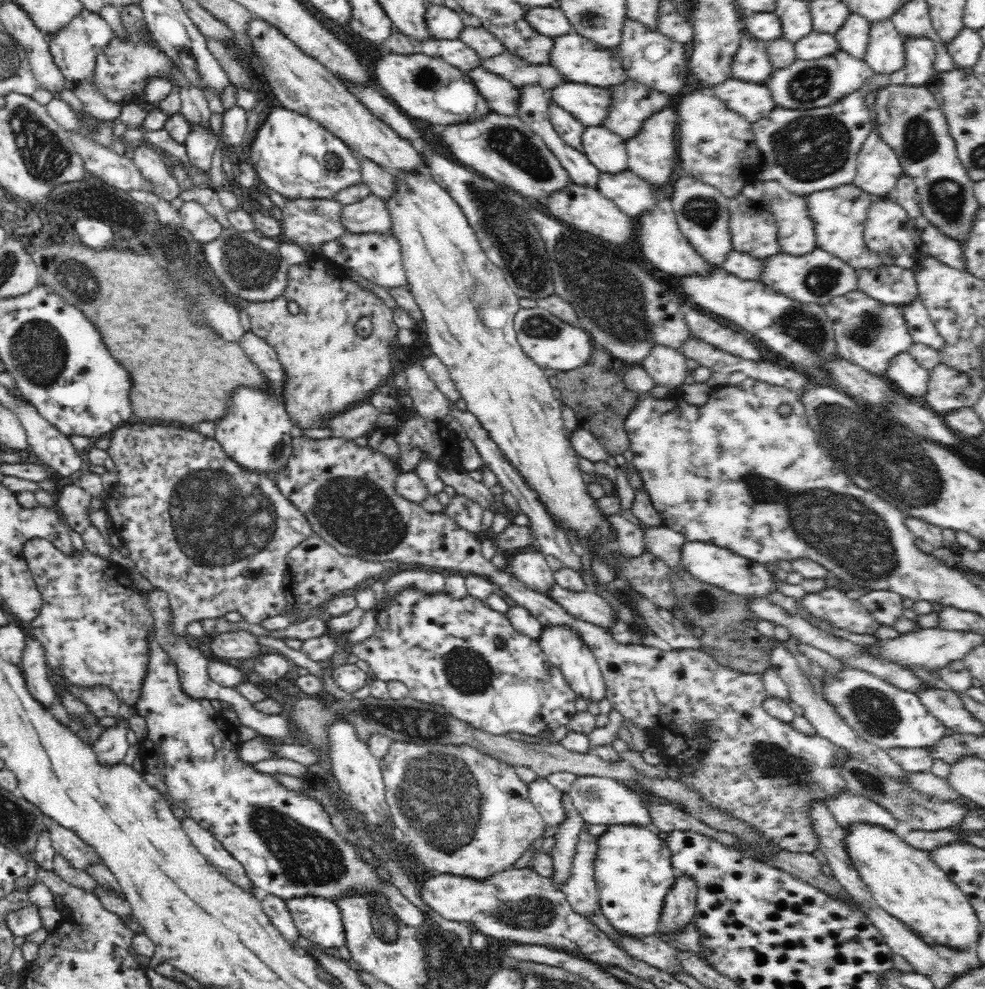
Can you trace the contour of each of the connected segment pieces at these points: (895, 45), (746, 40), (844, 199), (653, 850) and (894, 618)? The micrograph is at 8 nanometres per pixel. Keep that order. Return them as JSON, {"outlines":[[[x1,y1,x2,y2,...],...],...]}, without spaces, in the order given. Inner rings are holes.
{"outlines":[[[890,20,872,24,864,61,877,76,893,76,906,68,905,38]],[[743,27,741,37,740,48,734,56,731,78,766,83,776,69,770,59,769,41,752,35,748,27]],[[851,183,834,190,820,190,818,194,810,194,808,198,810,214,816,222,818,249,834,254,858,271,876,270,885,265,884,257,871,250,865,242,867,210,876,196]],[[610,825,608,830,601,834,593,866,594,884,599,908,612,925,635,936,654,934,658,931,659,918,666,895,675,883,677,876,677,873,671,868,670,855,667,842,647,828]],[[872,590,859,598,859,603,882,626,896,626,904,618,904,604,894,592]]]}

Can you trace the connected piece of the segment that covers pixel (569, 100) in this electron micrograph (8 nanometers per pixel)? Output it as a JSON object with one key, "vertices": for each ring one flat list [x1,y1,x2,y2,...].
{"vertices":[[566,82,549,95,587,127,604,126,614,106,614,91,601,86]]}

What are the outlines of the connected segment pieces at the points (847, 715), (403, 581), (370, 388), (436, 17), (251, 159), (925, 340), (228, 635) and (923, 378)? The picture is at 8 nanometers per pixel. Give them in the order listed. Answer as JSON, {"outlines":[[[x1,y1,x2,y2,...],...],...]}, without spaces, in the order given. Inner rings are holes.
{"outlines":[[[845,669,836,676,829,676,828,683,824,685,824,692,828,699,836,706,836,713,862,738,876,744,880,748,924,748,930,746,938,739,950,734,942,720,933,716,929,708,922,703,921,698,912,692,897,688,880,678,860,670]],[[403,570,388,580,385,590,395,591,403,586,414,586,429,593,438,592,445,588,445,577,440,572,430,570]],[[310,252,302,264,288,264,285,285,274,298,249,301,245,309,250,319,249,332,274,349,288,373,288,386,279,395,288,414,297,418,300,427,322,427,328,414,345,410,348,404,368,398,391,377,392,360,402,350,398,342,399,326,393,318,395,310,388,308,374,290,352,277,350,269,346,270,346,267,335,263,325,254,321,256,328,270,309,268,314,259],[360,318,368,318,372,323,372,332,368,337,356,333,354,324]],[[436,4,426,5,426,22,438,40,456,40,465,28,464,21,455,10]],[[282,106,273,107,256,131,256,138,249,144,247,163,258,174,257,180,262,181,272,192,280,193,287,198,300,198,300,196,303,198,332,198,336,190,360,182,357,157,351,154,350,147,343,139,337,137,317,120]],[[919,300,900,309,902,310,902,315,905,316,913,342,925,344,937,350,941,345,941,338,937,335,937,330,932,321,930,321,930,317,928,317,928,313,926,313,921,301]],[[229,631,220,633,210,642,212,655,224,659,248,661,260,656,260,644,256,637,246,631]],[[909,352,900,354,890,362,890,370,886,378,910,396,924,398,928,394,929,370,920,366]]]}

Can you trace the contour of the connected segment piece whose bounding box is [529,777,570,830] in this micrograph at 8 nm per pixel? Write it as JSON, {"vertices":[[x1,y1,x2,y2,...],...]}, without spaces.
{"vertices":[[539,777,529,786,529,798,544,822,555,830,563,826,570,816,565,806,564,792,560,792,546,779]]}

